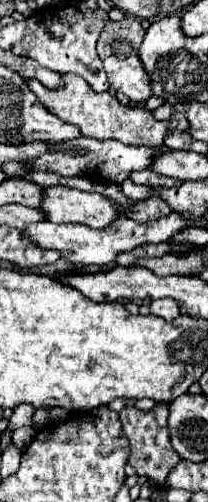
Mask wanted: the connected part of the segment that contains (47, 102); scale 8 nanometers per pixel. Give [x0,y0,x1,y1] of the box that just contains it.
[28,75,170,147]

